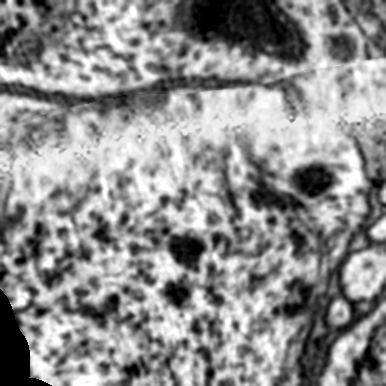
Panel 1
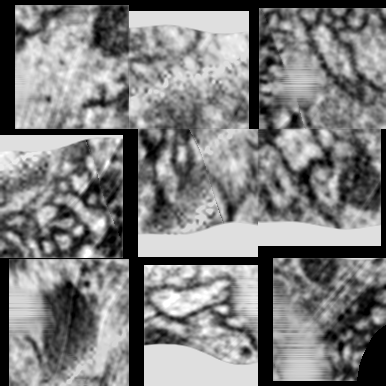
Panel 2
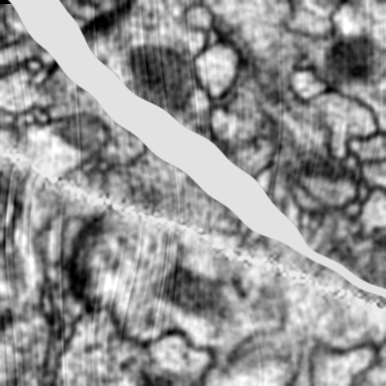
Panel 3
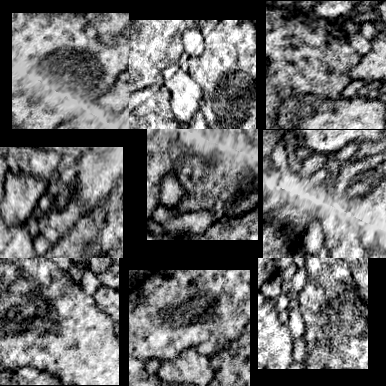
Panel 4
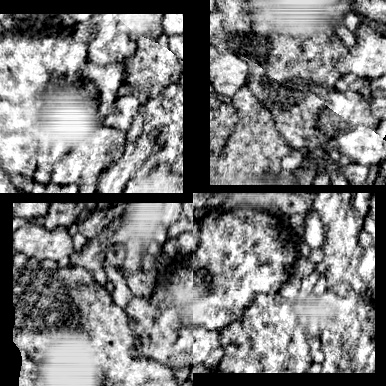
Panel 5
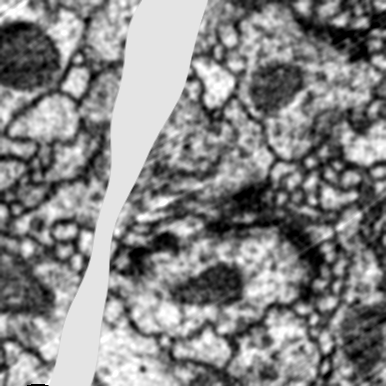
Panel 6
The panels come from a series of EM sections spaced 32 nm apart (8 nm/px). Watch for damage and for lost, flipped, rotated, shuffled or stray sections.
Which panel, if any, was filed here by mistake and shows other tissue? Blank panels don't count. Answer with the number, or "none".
1

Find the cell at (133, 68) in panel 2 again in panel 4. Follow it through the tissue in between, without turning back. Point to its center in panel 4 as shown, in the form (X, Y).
(296, 324)

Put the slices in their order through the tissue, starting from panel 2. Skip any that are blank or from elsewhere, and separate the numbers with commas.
2, 6, 4, 5, 3

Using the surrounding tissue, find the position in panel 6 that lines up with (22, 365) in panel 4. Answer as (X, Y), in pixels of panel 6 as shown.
(6, 341)

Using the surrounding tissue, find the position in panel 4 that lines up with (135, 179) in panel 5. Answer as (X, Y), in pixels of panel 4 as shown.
(153, 138)

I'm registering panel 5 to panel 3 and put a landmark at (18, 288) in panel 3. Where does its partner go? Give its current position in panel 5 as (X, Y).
(350, 267)

